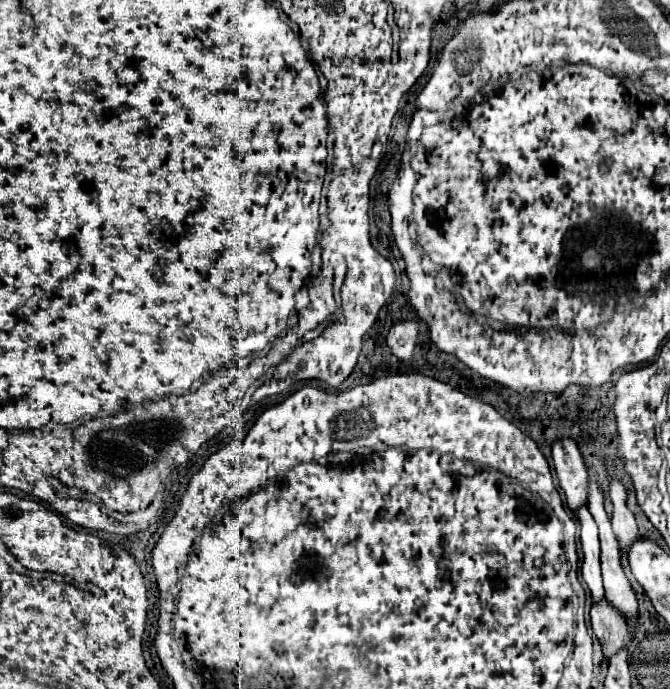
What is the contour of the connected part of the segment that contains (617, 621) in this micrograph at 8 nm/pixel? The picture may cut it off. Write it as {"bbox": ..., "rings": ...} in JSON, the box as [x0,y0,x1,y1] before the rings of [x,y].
{"bbox":[591,599,631,657],"rings":[[[607,599],[591,605],[591,625],[593,633],[603,645],[605,657],[611,657],[615,651],[619,651],[631,641],[625,619],[619,617],[619,611]]]}

